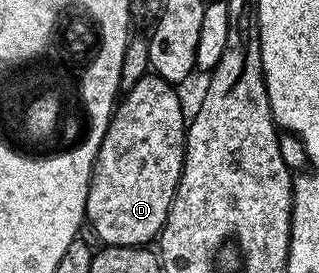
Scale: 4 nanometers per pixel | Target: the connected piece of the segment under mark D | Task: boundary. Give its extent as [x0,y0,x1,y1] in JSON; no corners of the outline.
[86,74,188,248]

